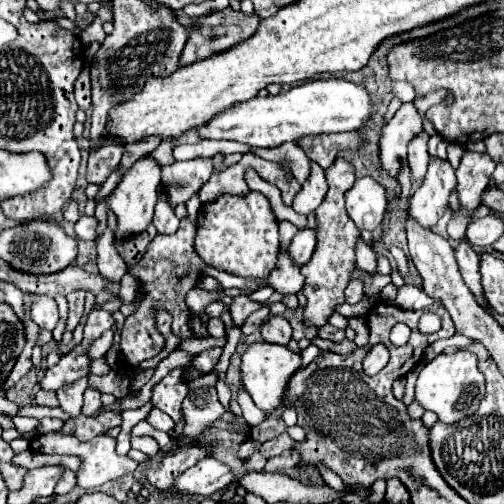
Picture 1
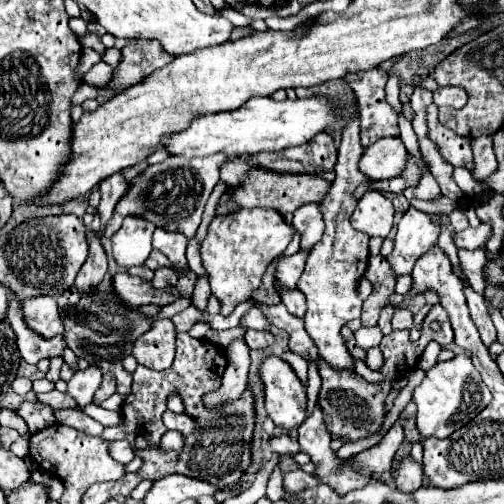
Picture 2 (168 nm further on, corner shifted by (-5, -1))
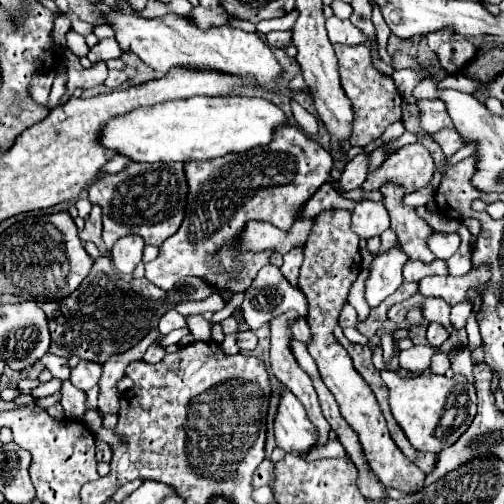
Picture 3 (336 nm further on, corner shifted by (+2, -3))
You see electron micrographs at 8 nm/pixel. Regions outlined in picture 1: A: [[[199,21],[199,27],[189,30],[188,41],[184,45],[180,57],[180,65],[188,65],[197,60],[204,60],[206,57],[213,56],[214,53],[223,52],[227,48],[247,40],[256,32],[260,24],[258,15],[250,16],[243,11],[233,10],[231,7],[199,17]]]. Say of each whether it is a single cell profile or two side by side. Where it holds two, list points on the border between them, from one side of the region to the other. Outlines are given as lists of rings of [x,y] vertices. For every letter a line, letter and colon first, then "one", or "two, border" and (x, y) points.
A: one

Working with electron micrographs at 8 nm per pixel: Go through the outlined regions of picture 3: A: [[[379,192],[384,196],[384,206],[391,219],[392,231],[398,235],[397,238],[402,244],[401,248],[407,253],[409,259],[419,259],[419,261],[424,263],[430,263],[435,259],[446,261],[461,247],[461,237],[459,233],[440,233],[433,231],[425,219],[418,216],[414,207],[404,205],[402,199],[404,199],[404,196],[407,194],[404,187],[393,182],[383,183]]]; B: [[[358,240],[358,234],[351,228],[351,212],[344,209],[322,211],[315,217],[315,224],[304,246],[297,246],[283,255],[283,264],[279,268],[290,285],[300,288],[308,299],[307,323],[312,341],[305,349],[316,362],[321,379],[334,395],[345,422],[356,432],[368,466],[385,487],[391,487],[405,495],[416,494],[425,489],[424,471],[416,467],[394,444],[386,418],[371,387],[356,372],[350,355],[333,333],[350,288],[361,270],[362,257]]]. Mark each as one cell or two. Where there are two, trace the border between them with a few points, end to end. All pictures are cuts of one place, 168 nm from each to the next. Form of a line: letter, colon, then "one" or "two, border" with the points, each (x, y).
A: two, border (433, 231), (425, 240), (425, 243), (435, 258)
B: two, border (303, 247), (303, 259), (299, 267), (297, 281), (299, 287)

